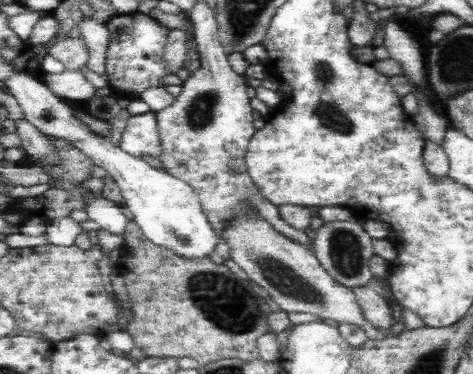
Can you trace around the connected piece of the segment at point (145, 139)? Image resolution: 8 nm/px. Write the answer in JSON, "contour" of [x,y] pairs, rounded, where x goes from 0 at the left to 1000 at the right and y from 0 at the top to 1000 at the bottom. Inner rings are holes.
{"contour":[[[319,297],[294,310],[275,310],[252,374],[252,396],[279,417],[319,428],[332,422],[334,393],[336,361],[328,305]]]}

